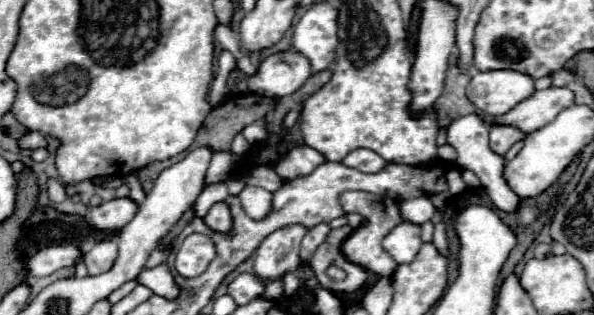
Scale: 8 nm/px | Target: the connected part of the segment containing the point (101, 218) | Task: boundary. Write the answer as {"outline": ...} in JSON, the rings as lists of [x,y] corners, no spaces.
{"outline":[[[117,197],[107,203],[101,203],[99,207],[89,209],[89,223],[97,229],[117,231],[133,219],[137,209],[139,205],[131,197]]]}

